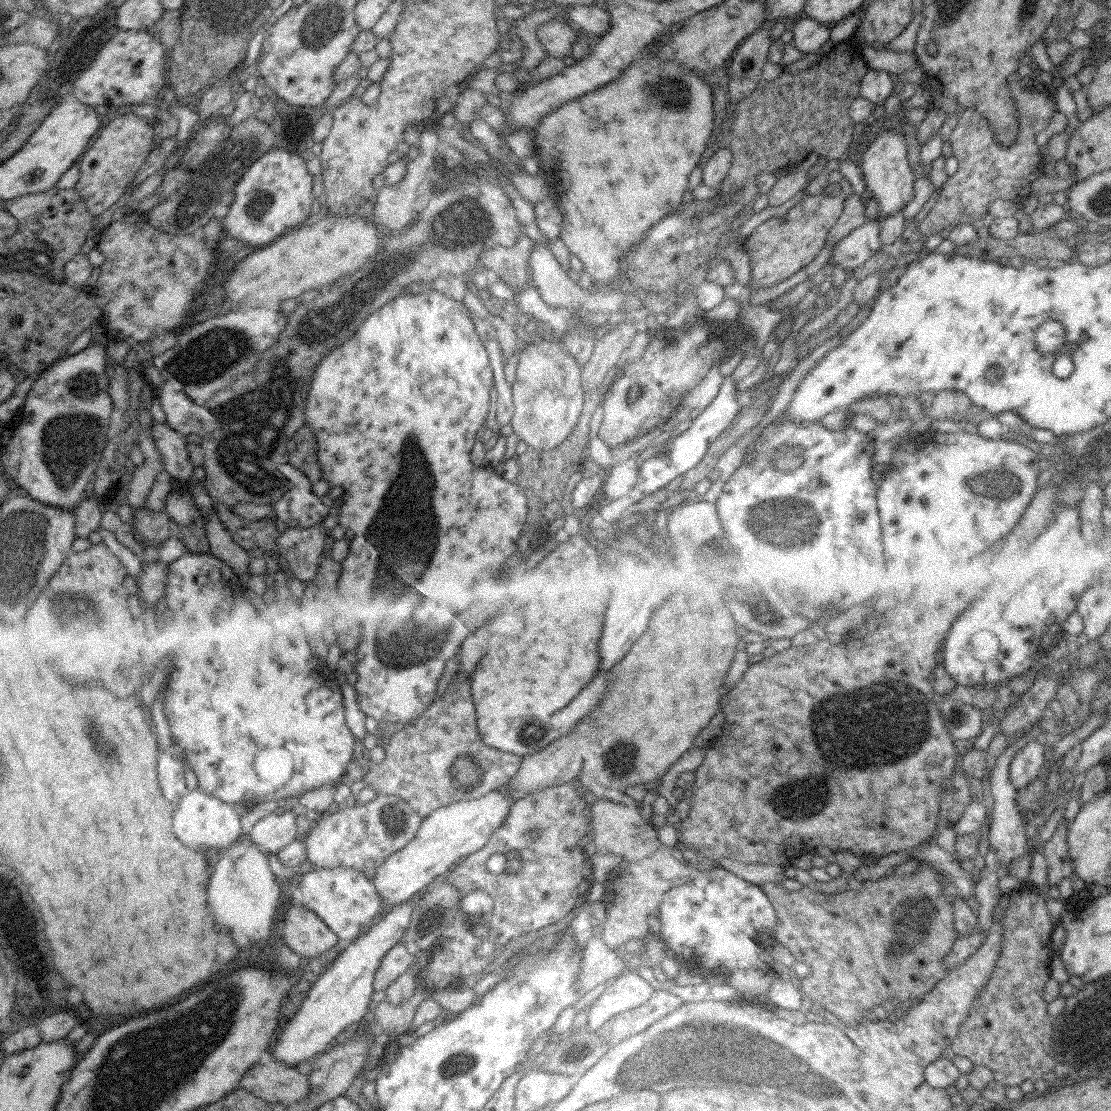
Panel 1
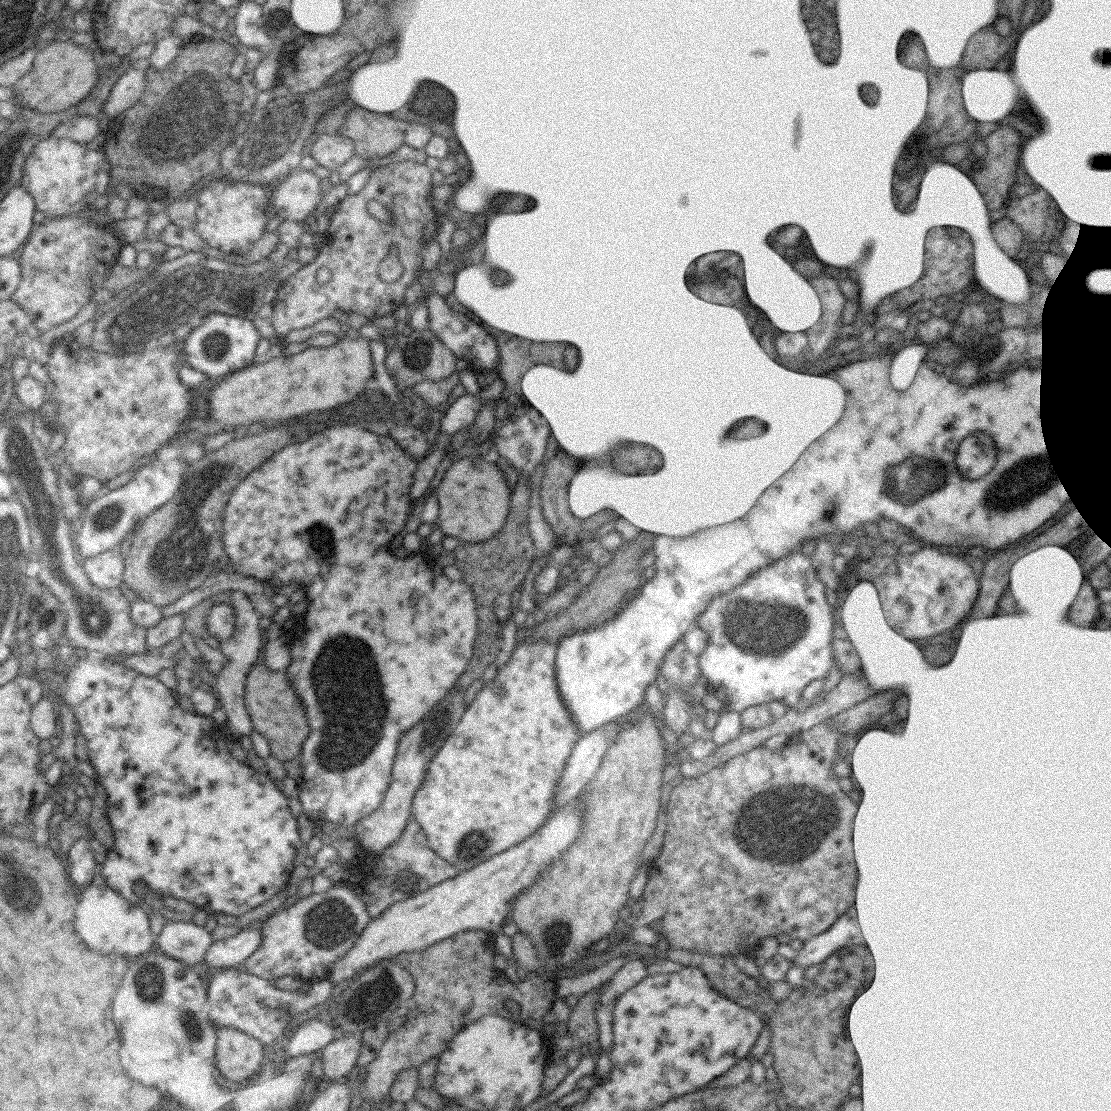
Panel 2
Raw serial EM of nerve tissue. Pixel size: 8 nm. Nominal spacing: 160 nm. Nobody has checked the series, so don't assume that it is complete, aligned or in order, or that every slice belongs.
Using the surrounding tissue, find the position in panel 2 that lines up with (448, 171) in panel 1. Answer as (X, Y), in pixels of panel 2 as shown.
(390, 334)

